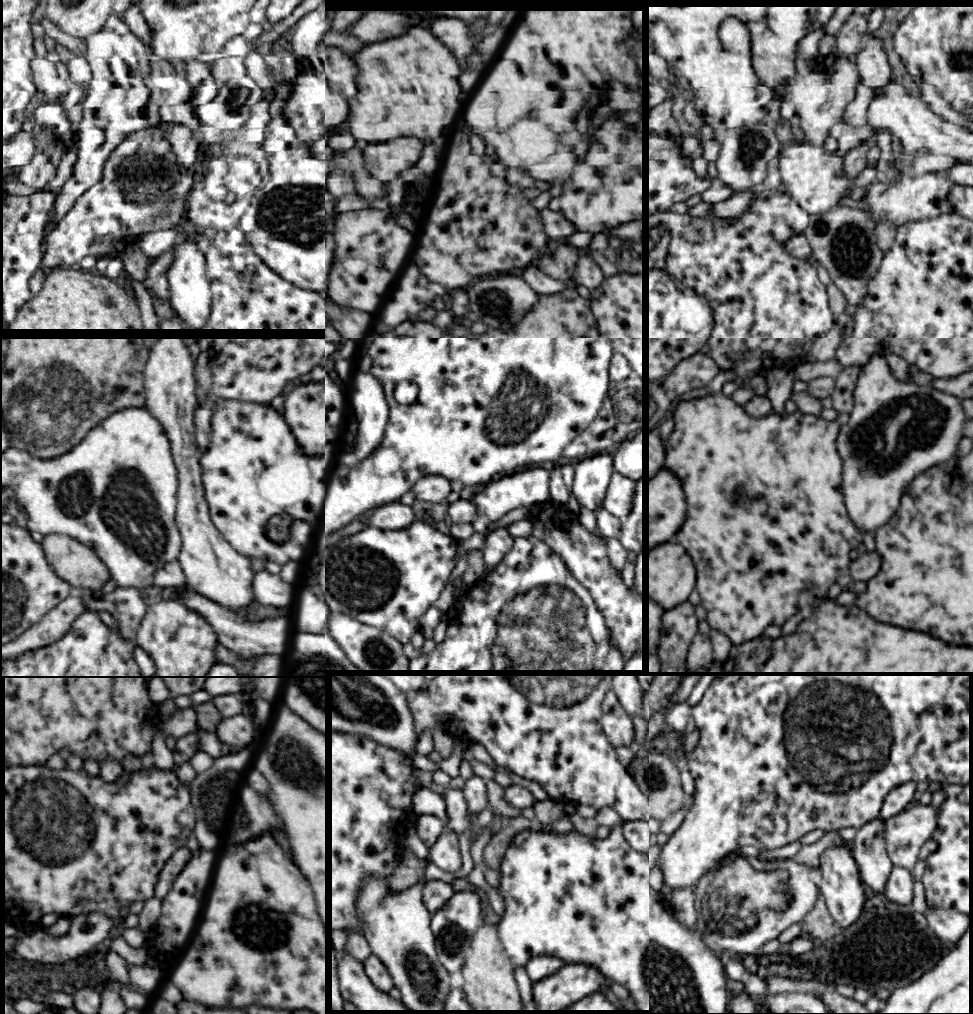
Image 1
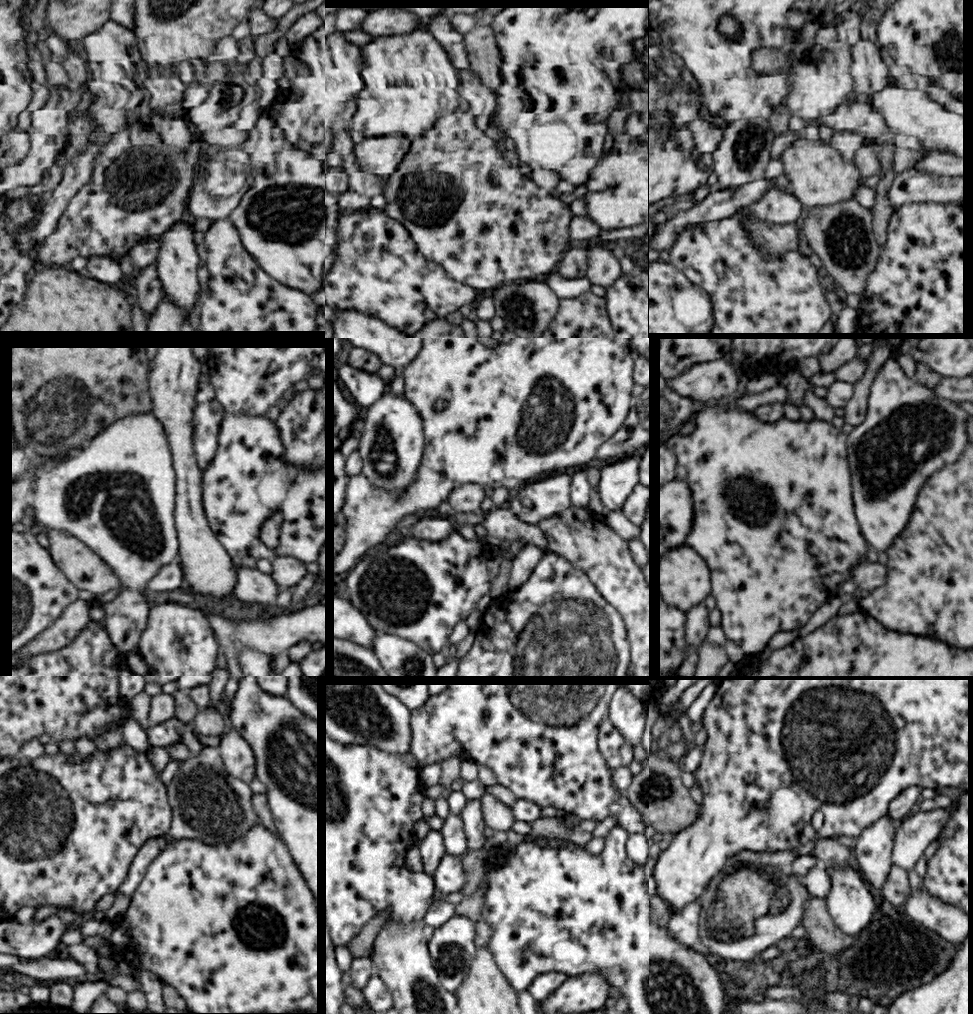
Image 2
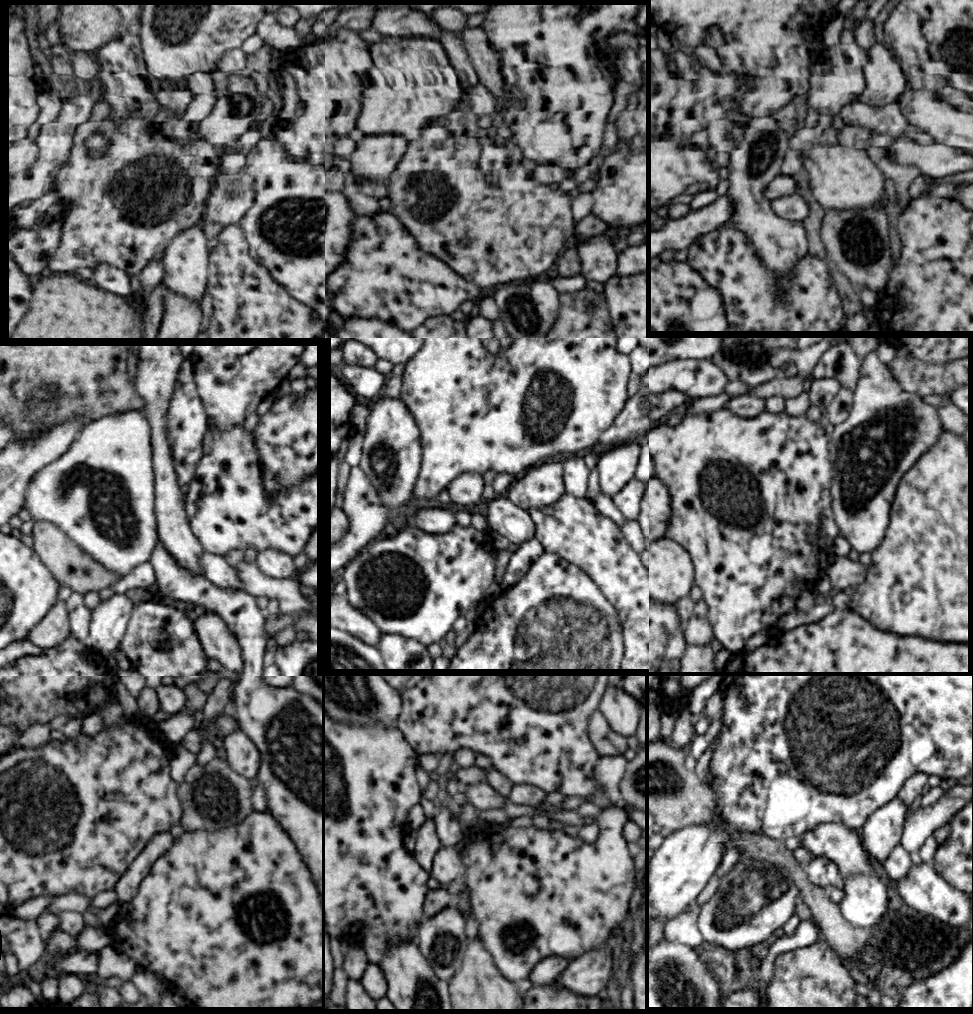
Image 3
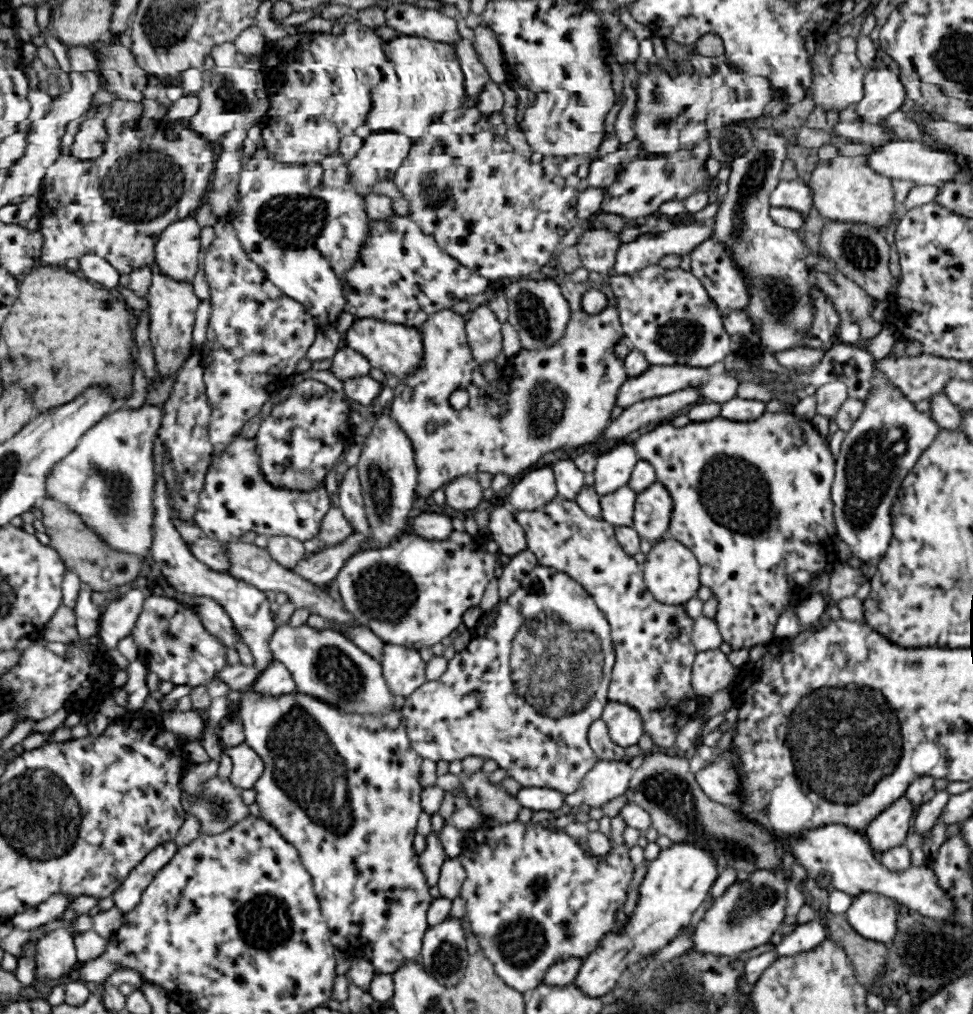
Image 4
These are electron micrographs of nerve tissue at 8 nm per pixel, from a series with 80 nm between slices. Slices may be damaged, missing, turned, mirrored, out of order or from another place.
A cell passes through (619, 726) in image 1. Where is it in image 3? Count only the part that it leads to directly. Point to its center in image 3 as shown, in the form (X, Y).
(607, 743)

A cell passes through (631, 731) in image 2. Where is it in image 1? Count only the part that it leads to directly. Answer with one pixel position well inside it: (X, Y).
(624, 684)

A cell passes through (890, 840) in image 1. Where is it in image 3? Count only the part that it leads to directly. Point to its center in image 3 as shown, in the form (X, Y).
(919, 823)

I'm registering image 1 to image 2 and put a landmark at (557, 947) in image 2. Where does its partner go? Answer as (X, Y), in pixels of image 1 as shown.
(559, 932)

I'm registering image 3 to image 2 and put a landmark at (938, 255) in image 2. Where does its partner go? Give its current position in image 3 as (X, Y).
(950, 254)

